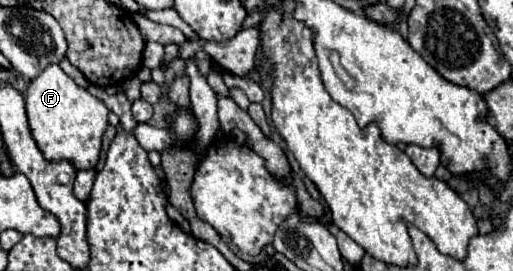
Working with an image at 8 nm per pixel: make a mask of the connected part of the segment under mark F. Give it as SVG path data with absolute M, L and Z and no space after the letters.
M48 65L40 77L32 79L26 93L26 113L32 137L46 161L70 161L76 171L94 169L102 149L102 135L108 127L108 107L104 101L78 87L60 65Z

